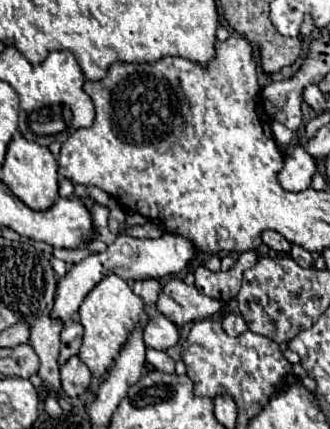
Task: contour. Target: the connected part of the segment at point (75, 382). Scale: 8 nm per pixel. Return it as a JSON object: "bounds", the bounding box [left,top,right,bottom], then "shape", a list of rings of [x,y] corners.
{"bounds":[60,357,92,399],"shape":[[[70,357],[68,363],[60,367],[60,375],[62,375],[62,389],[72,399],[86,393],[92,379],[90,369],[78,357]]]}

